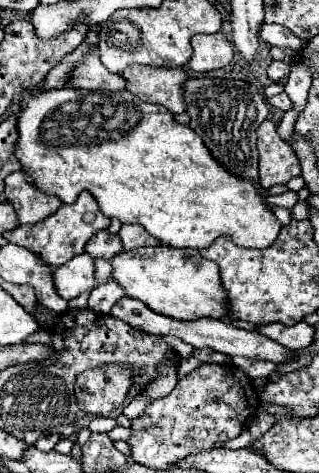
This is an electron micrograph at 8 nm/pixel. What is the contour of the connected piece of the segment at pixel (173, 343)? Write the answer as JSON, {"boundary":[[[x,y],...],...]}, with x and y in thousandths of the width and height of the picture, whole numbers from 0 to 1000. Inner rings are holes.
{"boundary":[[[514,712],[514,721],[539,734],[539,738],[552,738],[552,746],[564,751],[564,755],[596,755],[596,746],[608,742],[608,734],[602,729],[589,729],[589,725],[577,725],[577,721],[558,721],[552,712]]]}

